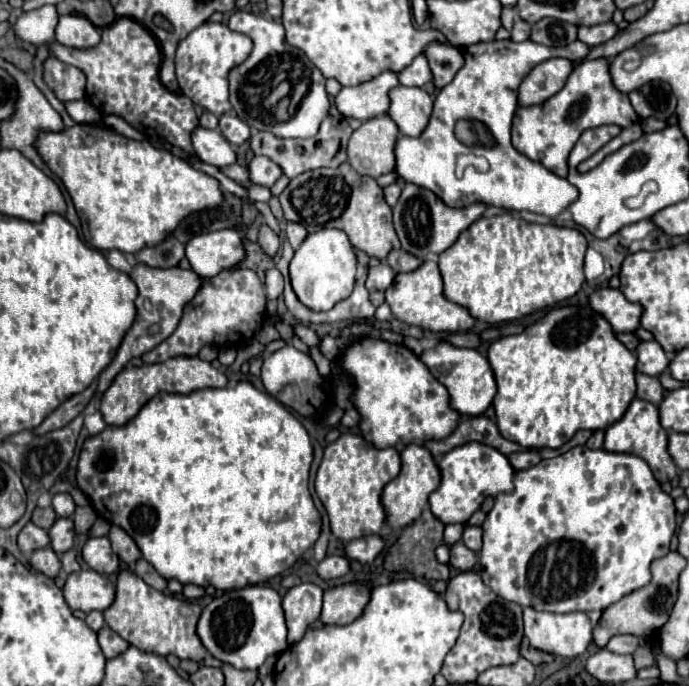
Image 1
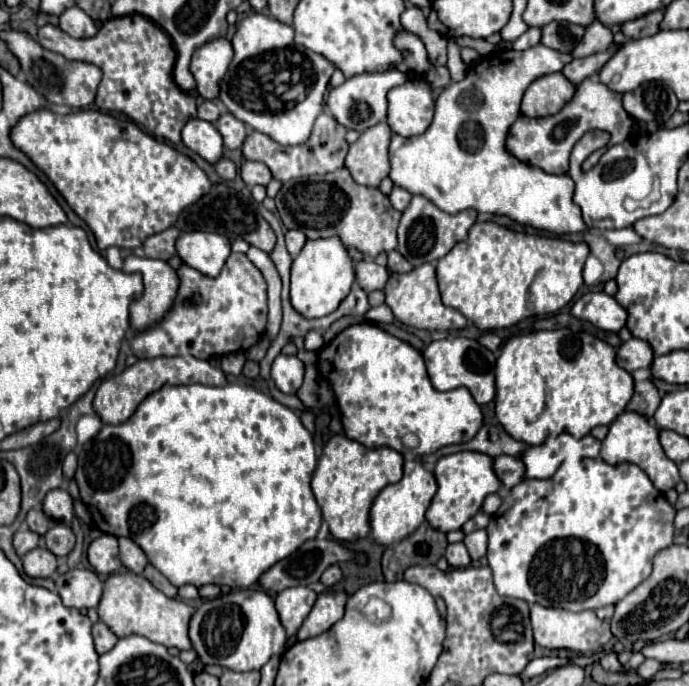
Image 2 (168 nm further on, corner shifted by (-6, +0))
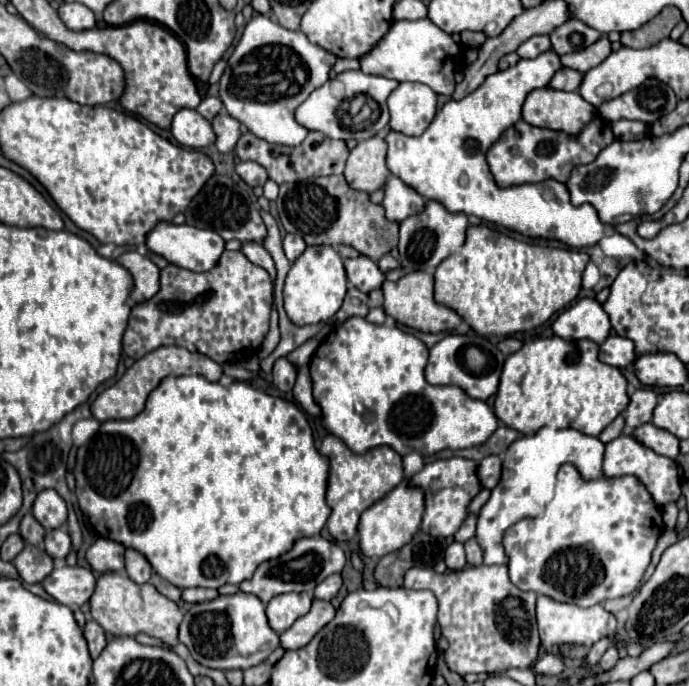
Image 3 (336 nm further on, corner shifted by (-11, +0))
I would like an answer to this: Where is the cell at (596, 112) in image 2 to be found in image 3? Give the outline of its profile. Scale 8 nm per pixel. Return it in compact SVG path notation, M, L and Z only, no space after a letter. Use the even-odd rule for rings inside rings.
M594 117L578 135L570 135L564 131L552 131L552 129L540 129L534 125L528 125L524 119L520 119L516 125L508 127L502 137L490 147L486 159L490 165L490 171L500 187L510 187L518 183L536 183L544 179L556 179L556 181L568 181L570 171L574 165L592 163L598 153L608 147L614 141L614 131L608 121L602 117Z

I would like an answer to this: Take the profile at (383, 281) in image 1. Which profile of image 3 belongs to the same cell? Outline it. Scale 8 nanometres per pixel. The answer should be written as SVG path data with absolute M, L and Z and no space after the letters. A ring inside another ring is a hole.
M360 255L356 259L344 259L344 267L348 281L364 293L370 293L372 289L380 289L382 283L386 281L386 275L370 257Z

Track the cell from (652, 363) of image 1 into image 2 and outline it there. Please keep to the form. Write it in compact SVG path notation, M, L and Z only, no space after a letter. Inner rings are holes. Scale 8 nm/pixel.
M631 337L629 341L623 341L617 349L617 365L625 367L625 371L635 371L641 367L649 367L653 361L651 347L645 341L639 341Z

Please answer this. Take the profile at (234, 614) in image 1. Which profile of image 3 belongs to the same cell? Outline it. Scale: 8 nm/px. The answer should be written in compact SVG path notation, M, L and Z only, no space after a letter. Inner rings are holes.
M250 593L218 595L212 601L196 603L186 611L180 623L180 641L190 649L192 657L210 669L250 669L264 663L270 653L280 647L280 635L268 625L264 603Z

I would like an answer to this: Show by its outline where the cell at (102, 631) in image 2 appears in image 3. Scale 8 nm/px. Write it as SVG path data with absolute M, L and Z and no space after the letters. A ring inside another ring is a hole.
M88 621L88 623L84 625L84 637L86 637L86 641L88 641L90 655L96 659L96 657L102 653L102 649L106 647L106 643L108 643L104 629L102 629L96 621Z

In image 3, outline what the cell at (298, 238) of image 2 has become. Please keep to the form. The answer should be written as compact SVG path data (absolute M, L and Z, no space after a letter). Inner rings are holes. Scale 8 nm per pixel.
M288 233L284 237L284 253L286 253L286 257L288 257L290 263L294 263L296 257L304 253L304 249L306 249L306 243L304 243L304 239L300 235L290 235Z

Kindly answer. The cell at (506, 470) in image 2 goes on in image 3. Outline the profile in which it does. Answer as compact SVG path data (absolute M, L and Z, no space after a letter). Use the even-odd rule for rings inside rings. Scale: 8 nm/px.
M490 455L480 461L478 465L478 477L482 481L482 487L494 489L500 483L500 469L502 469L502 459L496 455Z

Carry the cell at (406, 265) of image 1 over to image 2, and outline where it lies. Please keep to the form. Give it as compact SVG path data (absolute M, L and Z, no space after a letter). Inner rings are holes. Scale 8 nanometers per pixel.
M391 251L389 261L387 261L387 269L391 269L393 273L409 273L413 269L413 265L399 251Z

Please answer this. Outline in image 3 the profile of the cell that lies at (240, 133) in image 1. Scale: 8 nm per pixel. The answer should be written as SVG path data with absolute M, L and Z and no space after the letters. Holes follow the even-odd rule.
M222 113L220 117L216 115L212 119L212 129L216 133L216 149L220 153L230 153L234 151L242 131L240 131L240 121L236 121L234 117L230 117L228 113Z

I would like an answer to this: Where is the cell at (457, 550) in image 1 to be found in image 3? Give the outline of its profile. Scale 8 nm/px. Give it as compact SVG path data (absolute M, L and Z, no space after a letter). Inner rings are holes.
M452 543L446 549L446 565L448 569L464 569L466 567L466 553L462 543Z

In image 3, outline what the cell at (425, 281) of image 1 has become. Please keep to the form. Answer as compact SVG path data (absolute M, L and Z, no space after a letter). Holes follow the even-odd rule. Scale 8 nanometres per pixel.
M426 271L406 273L396 283L386 281L382 285L382 291L384 291L384 311L402 325L408 325L412 329L426 331L426 333L440 333L440 331L452 331L462 323L462 317L454 309L434 301L434 275L432 273L426 273Z

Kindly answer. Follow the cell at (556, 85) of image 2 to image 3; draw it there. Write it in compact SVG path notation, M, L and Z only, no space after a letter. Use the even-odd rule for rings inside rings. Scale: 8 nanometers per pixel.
M542 87L528 93L522 107L522 119L536 127L548 127L554 131L560 129L576 135L596 115L594 109L596 107L584 101L578 91Z

